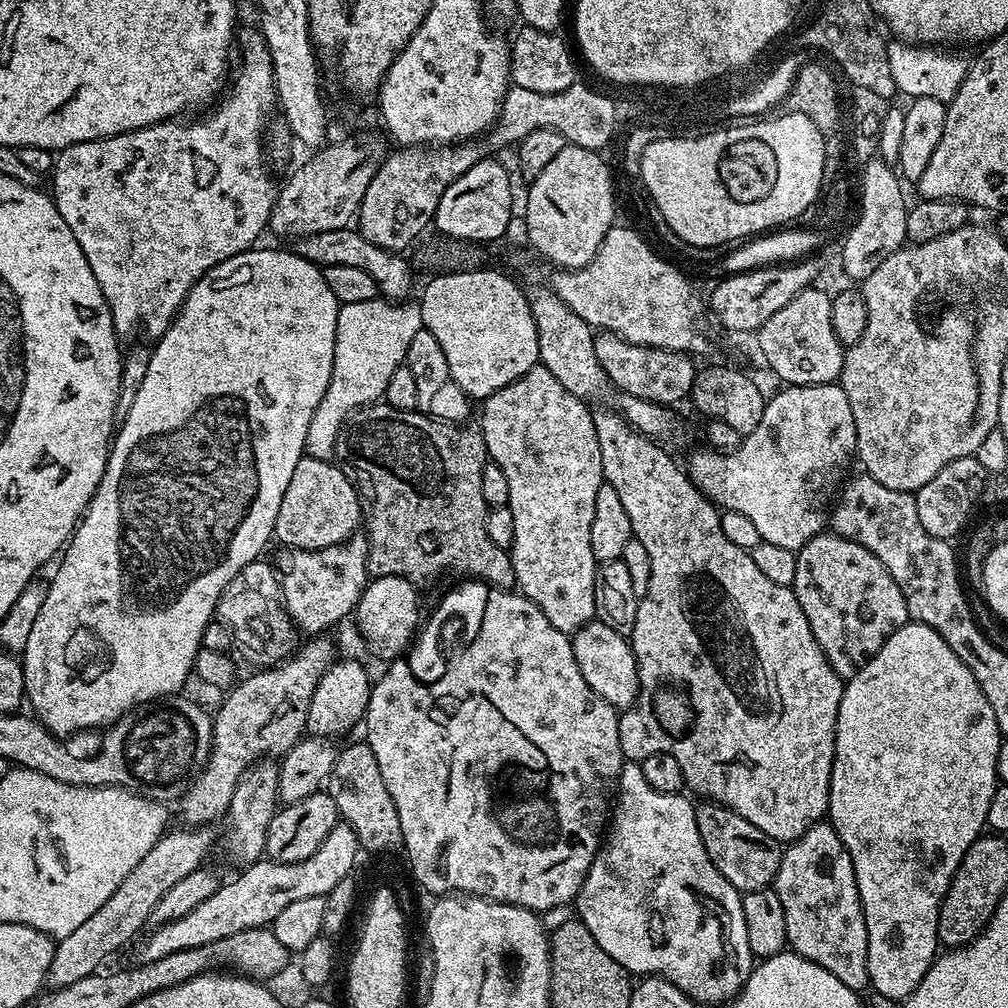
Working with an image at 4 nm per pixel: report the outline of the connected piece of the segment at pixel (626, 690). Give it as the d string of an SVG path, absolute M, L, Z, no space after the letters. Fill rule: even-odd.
M594 619L577 632L571 633L570 639L574 650L574 662L578 662L578 670L582 670L582 678L586 678L590 690L594 690L598 698L606 698L606 702L610 702L612 708L631 708L640 693L640 683L629 637L618 634L618 630L610 630L610 626Z

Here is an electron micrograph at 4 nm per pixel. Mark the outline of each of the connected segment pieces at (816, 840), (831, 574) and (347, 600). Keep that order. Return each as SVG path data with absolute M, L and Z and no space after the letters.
M821 822L810 826L806 834L791 841L781 851L774 891L778 894L778 902L782 902L782 911L786 914L786 934L791 951L830 970L830 974L834 974L838 982L846 982L846 986L857 990L867 989L869 983L866 966L866 918L862 914L858 882L854 878L854 862L850 862L850 854L831 824Z
M823 532L811 539L796 553L795 561L797 571L791 588L831 668L841 679L847 680L883 646L894 630L909 621L905 598L888 568L883 566L876 555L860 543L844 539L836 533Z
M364 534L351 536L343 544L326 546L318 550L281 547L278 579L284 608L292 617L292 623L301 633L324 634L327 628L339 620L353 615L367 587L368 537Z

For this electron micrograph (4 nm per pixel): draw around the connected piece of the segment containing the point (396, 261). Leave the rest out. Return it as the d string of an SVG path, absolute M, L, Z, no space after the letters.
M355 227L326 230L322 234L310 234L299 237L295 241L294 251L311 264L319 264L321 269L330 266L358 266L358 270L366 270L370 278L374 278L379 295L385 300L404 302L409 299L408 291L412 288L412 272L403 259L403 255L388 252L381 246L368 242Z

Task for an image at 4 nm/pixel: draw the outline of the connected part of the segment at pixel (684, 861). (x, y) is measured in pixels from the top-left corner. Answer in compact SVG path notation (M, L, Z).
M625 763L620 772L618 799L615 801L614 811L611 813L610 823L606 828L606 835L582 882L580 893L576 895L574 908L580 911L577 912L579 919L583 920L584 925L590 930L590 934L594 934L594 942L598 942L598 946L602 946L602 950L606 950L606 954L610 954L610 958L614 958L614 962L621 964L633 977L661 976L674 982L674 986L678 986L678 990L682 990L691 1000L699 1002L701 1005L720 1004L720 1006L724 1006L744 988L754 967L754 957L750 950L750 942L746 942L746 918L742 918L742 902L740 901L742 893L734 886L730 886L730 882L726 882L726 878L722 878L722 874L716 869L714 862L710 862L710 854L706 854L706 846L702 846L702 838L698 834L696 804L688 801L687 798L689 799L684 794L654 790L654 786L650 786L650 782L646 782L639 763Z

